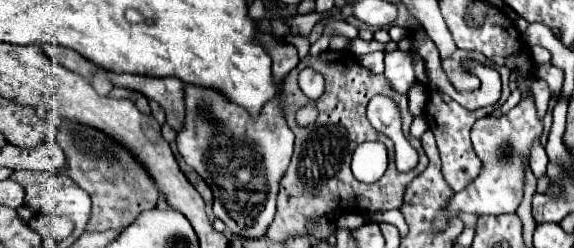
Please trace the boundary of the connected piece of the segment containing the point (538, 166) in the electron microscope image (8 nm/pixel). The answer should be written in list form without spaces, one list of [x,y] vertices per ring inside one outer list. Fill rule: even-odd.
[[[539,139],[535,140],[531,148],[530,168],[536,178],[541,178],[547,172],[548,157]]]

